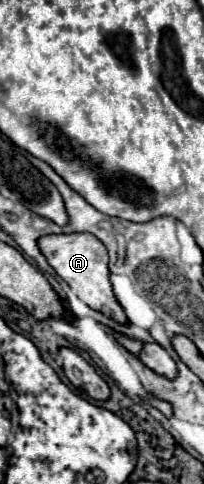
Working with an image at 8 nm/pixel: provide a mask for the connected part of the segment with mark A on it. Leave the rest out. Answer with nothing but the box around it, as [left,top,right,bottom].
[38,233,128,323]

